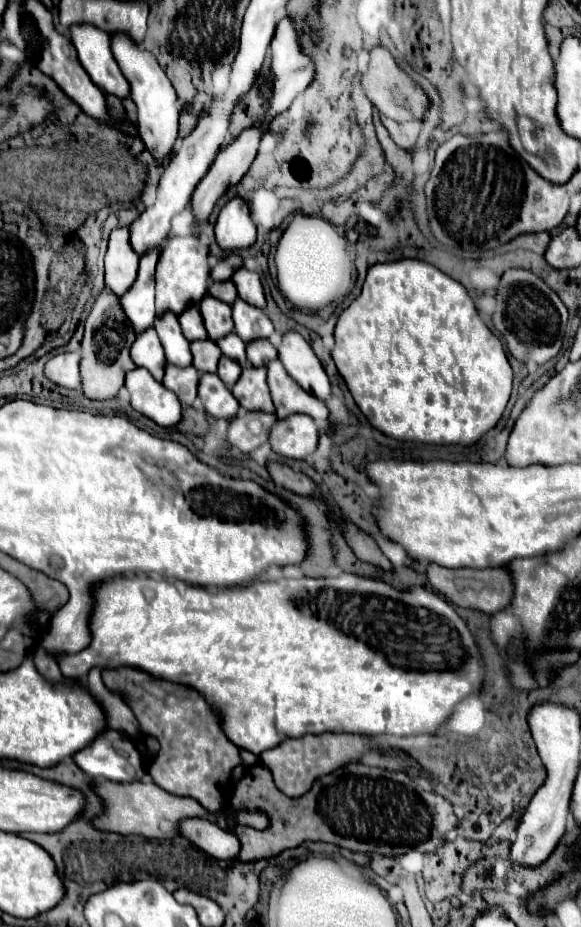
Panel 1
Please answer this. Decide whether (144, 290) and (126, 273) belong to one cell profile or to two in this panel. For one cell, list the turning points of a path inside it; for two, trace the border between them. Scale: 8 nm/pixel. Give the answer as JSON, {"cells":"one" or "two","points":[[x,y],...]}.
{"cells":"two","points":[[119,298],[122,295],[125,295],[130,290],[130,287],[132,287],[132,285],[136,282],[139,271],[139,257]]}

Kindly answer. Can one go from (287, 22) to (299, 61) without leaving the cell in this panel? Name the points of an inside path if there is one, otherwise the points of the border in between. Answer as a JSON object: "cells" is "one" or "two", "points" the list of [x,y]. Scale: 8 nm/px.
{"cells":"one","points":[[287,42]]}

